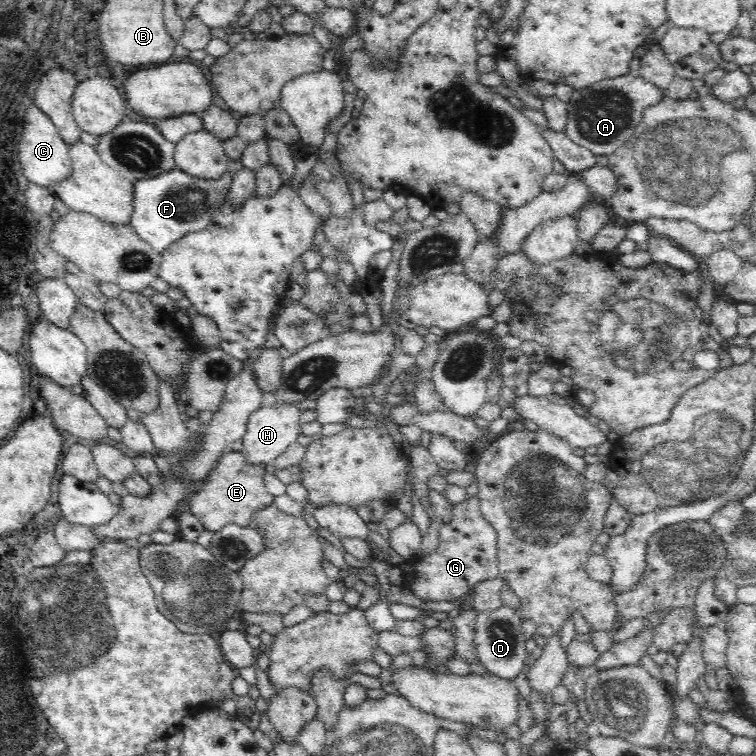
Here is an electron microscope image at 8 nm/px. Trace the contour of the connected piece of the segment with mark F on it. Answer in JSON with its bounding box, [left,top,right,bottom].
[129,167,233,253]

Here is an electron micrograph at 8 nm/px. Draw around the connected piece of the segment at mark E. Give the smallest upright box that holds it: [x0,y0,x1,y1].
[185,449,275,533]

